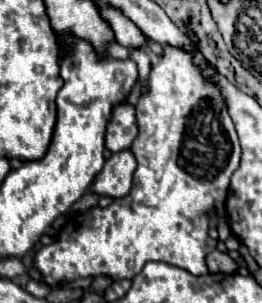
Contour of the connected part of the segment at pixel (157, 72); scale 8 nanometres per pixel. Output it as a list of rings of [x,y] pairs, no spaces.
[[[162,45],[162,49],[164,53],[152,63],[148,91],[142,93],[136,103],[140,133],[130,147],[138,163],[134,185],[126,197],[114,199],[108,207],[92,207],[72,217],[60,231],[58,239],[34,255],[34,267],[42,273],[42,281],[52,287],[60,281],[72,281],[78,277],[134,277],[148,261],[164,261],[188,269],[192,275],[208,273],[208,225],[214,213],[224,207],[230,175],[238,169],[238,135],[220,85],[204,77],[204,67],[198,67],[192,61],[192,51],[172,45]]]

